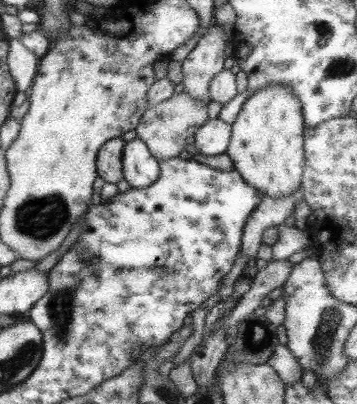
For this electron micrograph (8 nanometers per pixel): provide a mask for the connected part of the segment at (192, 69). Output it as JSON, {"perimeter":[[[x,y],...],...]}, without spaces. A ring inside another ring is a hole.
{"perimeter":[[[209,26],[207,33],[197,41],[193,50],[181,61],[182,80],[180,82],[183,84],[183,93],[188,94],[194,103],[201,103],[205,107],[210,102],[208,97],[209,81],[223,70],[223,50],[225,45],[231,41],[231,39],[225,40],[221,36],[221,26]]]}

